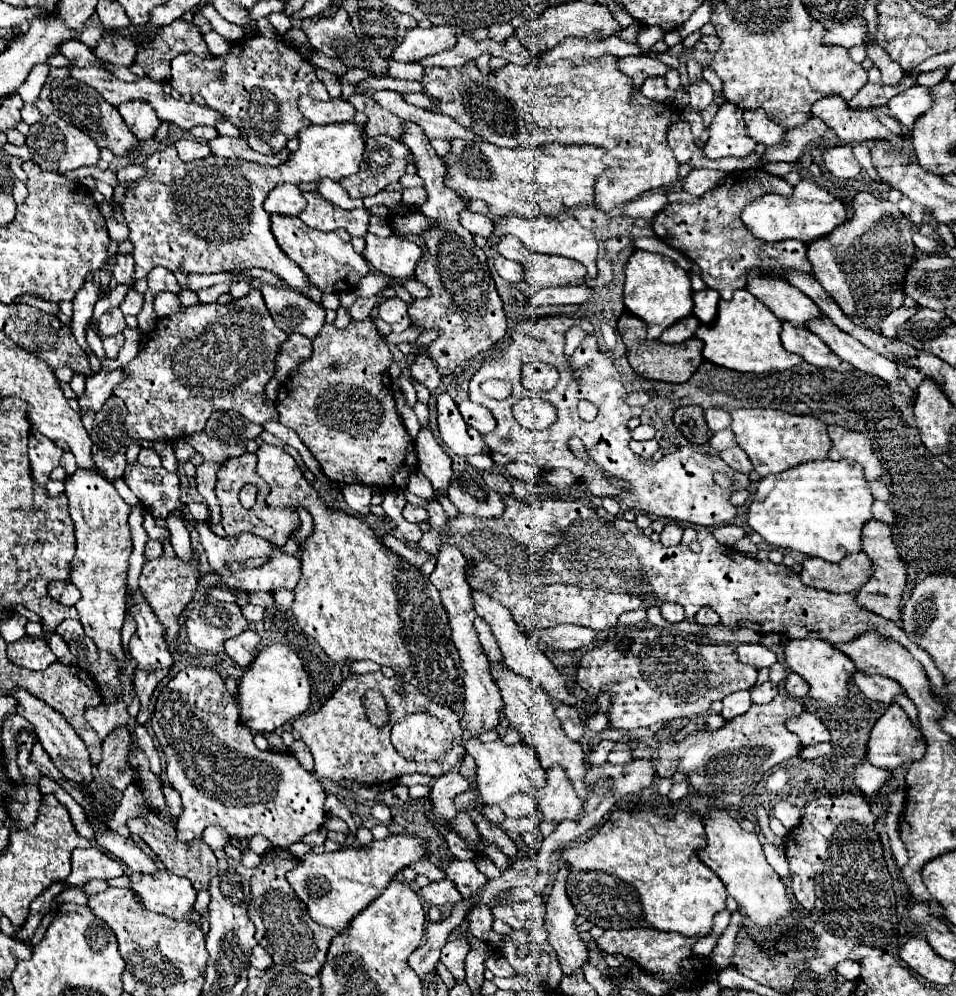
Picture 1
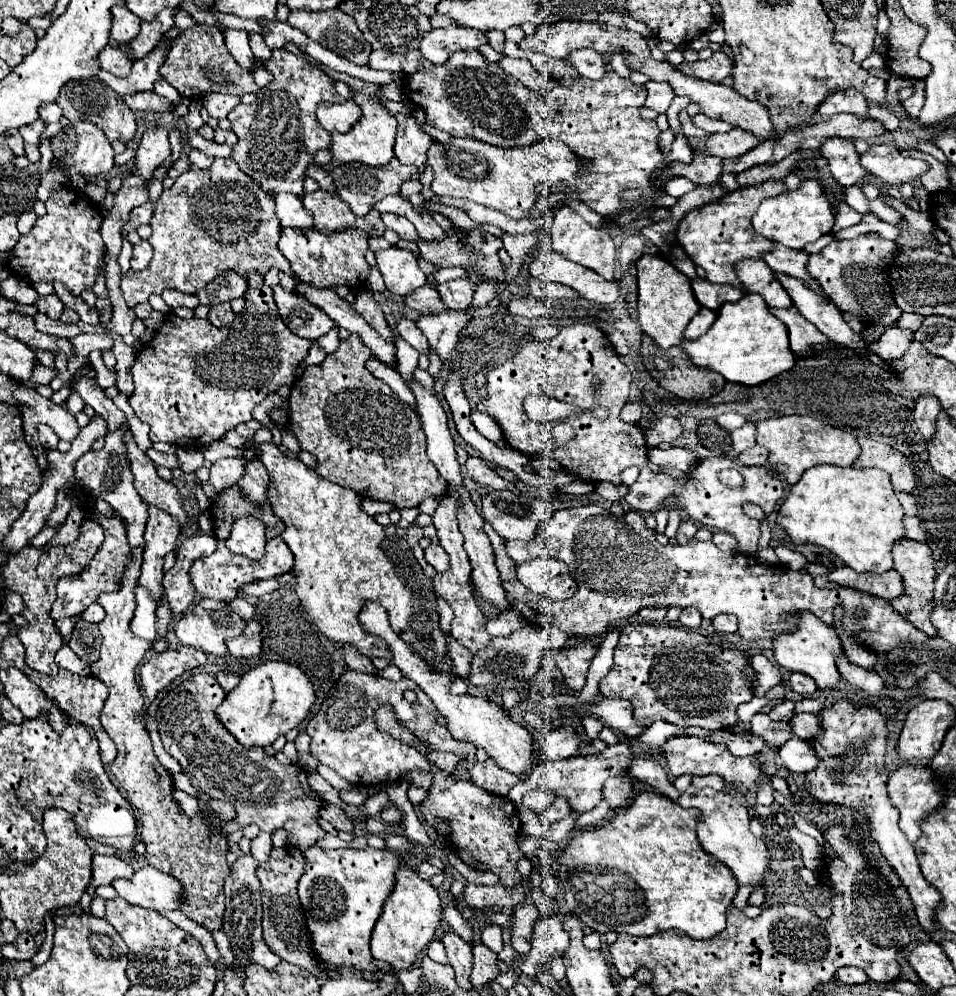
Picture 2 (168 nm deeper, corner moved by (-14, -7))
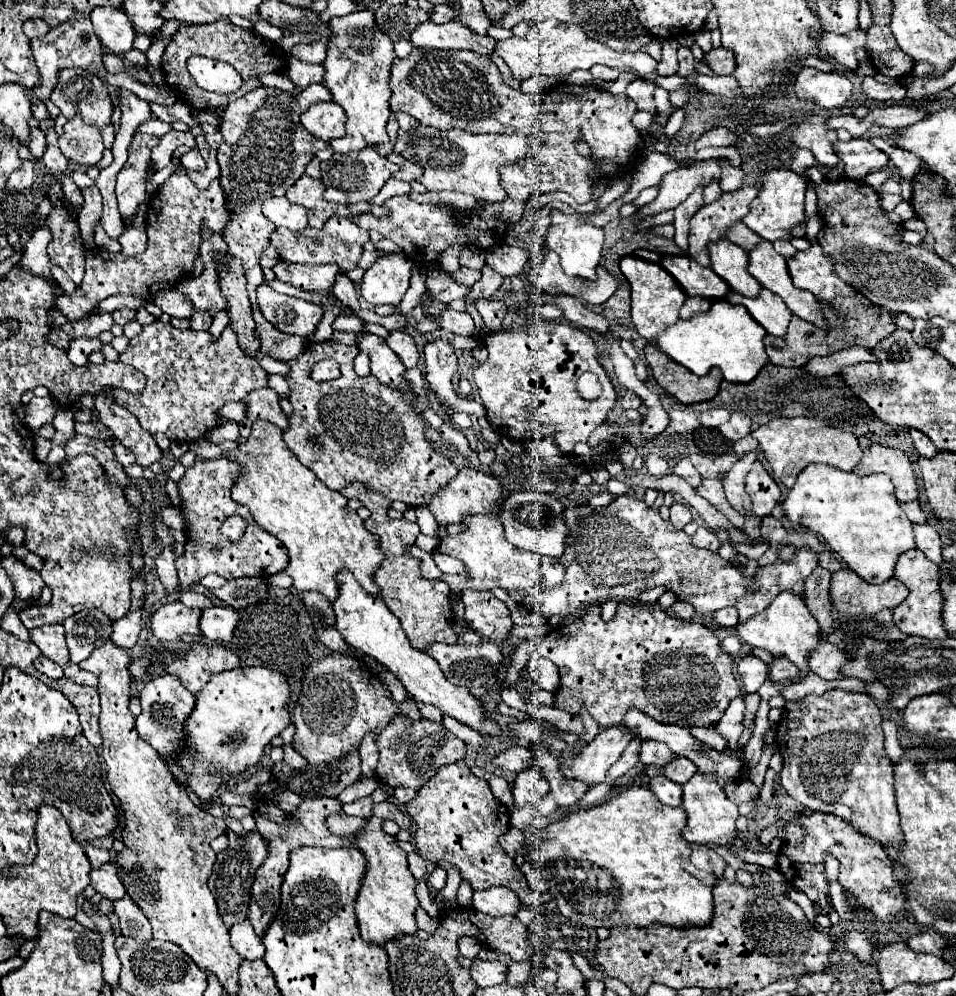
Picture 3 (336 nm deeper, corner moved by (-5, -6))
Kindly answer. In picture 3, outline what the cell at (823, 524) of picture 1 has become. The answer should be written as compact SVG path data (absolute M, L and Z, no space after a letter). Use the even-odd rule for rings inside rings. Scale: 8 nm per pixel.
M823 463L807 465L783 501L783 509L789 521L801 523L809 531L821 535L849 569L867 583L889 581L895 575L899 555L917 549L913 523L901 511L891 479L881 473L861 477Z

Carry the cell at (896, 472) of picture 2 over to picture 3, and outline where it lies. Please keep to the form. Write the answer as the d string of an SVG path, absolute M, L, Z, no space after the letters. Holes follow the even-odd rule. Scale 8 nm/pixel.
M861 437L859 445L863 451L863 459L855 469L857 475L885 473L891 477L899 501L907 503L919 497L919 485L917 475L913 471L913 461L905 451L883 447L867 437Z

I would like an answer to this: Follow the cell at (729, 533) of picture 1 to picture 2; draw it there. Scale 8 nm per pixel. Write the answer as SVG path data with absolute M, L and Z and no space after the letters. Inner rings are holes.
M716 532L714 538L712 538L712 542L714 542L718 548L722 548L722 550L738 550L736 538L730 536L728 532Z

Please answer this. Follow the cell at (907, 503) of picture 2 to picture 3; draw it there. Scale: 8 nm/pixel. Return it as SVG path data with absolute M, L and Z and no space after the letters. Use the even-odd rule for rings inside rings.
M911 501L911 503L901 503L901 509L905 511L905 515L909 517L909 521L913 523L925 523L927 521L927 515L923 513L923 509L919 507L917 501Z

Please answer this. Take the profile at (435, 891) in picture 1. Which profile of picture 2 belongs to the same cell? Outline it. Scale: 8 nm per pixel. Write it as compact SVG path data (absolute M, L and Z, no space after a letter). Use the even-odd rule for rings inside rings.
M466 884L464 902L474 910L484 908L518 908L524 902L524 890L520 886L506 890L502 886L482 886L482 884Z

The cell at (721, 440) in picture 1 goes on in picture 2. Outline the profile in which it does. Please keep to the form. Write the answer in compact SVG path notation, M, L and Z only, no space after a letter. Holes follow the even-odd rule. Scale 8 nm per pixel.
M746 422L742 428L738 428L738 430L732 432L732 448L734 448L738 454L756 444L756 440L754 440L754 428L756 428L756 426L754 426L752 422Z

